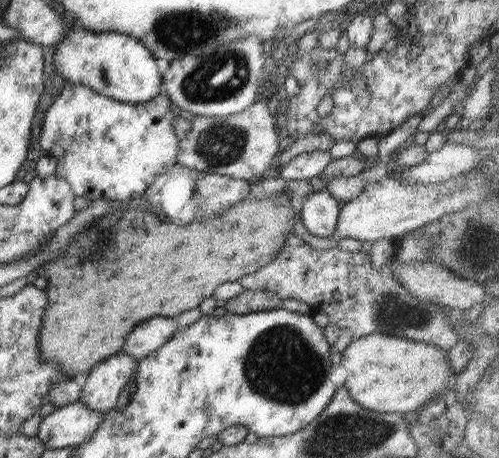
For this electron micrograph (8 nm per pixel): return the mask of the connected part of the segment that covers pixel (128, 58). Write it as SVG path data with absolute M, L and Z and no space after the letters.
M76 22L66 30L64 42L53 48L54 71L66 79L66 84L84 85L128 104L148 102L163 92L158 59L136 38L118 32L94 32Z

